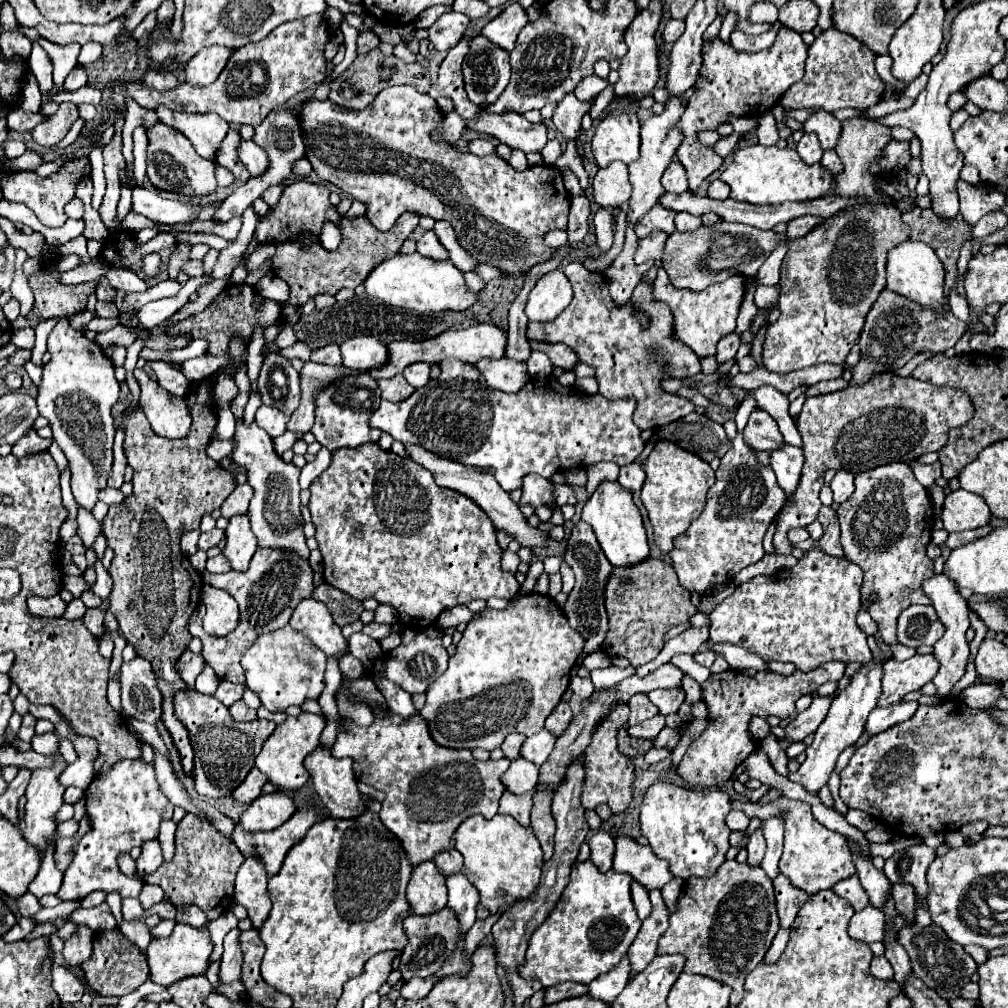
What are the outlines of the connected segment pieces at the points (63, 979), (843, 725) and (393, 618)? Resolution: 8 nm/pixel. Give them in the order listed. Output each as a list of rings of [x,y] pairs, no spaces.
[[[56,962],[52,966],[52,988],[60,996],[62,1004],[76,1004],[76,1002],[80,1002],[80,998],[84,994],[82,982],[68,968],[64,968]]]
[[[878,640],[876,644],[878,644],[878,648],[880,648],[880,660],[874,660],[874,658],[872,658],[870,662],[862,664],[862,668],[850,678],[850,684],[848,684],[844,690],[838,692],[838,696],[834,698],[834,702],[832,702],[832,706],[830,706],[826,718],[822,720],[822,724],[818,726],[818,730],[816,730],[816,734],[814,734],[814,742],[806,748],[808,758],[804,760],[804,764],[802,764],[796,772],[788,774],[788,780],[800,782],[806,790],[810,790],[810,792],[814,792],[814,794],[818,794],[820,786],[824,786],[824,784],[828,782],[828,776],[830,776],[832,768],[836,766],[836,760],[838,760],[840,752],[842,752],[848,744],[854,744],[854,742],[860,738],[868,714],[876,708],[876,700],[878,700],[878,696],[880,696],[882,664],[884,664],[888,658],[892,658],[890,648],[888,648],[882,640]]]
[[[378,604],[378,608],[374,610],[374,614],[376,614],[374,620],[376,620],[378,624],[388,624],[388,626],[398,624],[398,612],[396,612],[394,608],[386,606],[386,604]]]

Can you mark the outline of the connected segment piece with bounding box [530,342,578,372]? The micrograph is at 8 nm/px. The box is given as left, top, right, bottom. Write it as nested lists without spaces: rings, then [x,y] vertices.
[[[532,342],[530,346],[532,346],[532,350],[544,352],[554,366],[560,366],[560,368],[566,370],[566,372],[572,372],[574,366],[576,366],[576,362],[578,362],[576,352],[574,352],[572,348],[568,348],[566,344],[542,344],[542,342]]]

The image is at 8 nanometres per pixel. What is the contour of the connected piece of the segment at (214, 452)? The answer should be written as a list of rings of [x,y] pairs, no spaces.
[[[212,440],[212,442],[210,442],[210,446],[206,448],[206,452],[208,452],[208,456],[210,456],[212,460],[220,462],[224,456],[230,456],[230,452],[232,452],[232,442],[230,442],[230,440],[228,440],[228,442]]]

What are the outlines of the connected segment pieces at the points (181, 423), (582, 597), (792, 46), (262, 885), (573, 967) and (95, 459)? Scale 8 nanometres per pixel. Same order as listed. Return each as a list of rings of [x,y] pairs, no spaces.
[[[134,370],[134,378],[140,384],[140,408],[148,416],[152,430],[164,438],[184,438],[190,432],[192,416],[186,398],[172,396],[162,390],[158,382],[152,382],[144,370]]]
[[[578,522],[572,528],[572,536],[566,546],[566,560],[576,574],[576,584],[574,584],[572,592],[568,594],[564,614],[568,618],[568,624],[584,636],[584,652],[596,652],[602,646],[604,636],[608,632],[608,614],[604,608],[604,588],[608,582],[608,576],[612,574],[612,564],[608,564],[608,560],[604,558],[604,552],[600,550],[600,544],[596,542],[592,528],[584,522]]]
[[[780,28],[778,38],[772,48],[758,54],[736,52],[730,42],[722,42],[718,36],[702,44],[702,68],[700,80],[694,84],[694,94],[688,100],[688,108],[680,118],[678,127],[684,134],[682,144],[676,150],[678,162],[684,166],[690,192],[696,192],[698,186],[722,166],[722,158],[714,152],[712,146],[702,146],[698,142],[700,130],[716,130],[720,124],[728,122],[728,116],[754,116],[760,118],[764,112],[772,110],[778,104],[780,96],[804,76],[804,62],[808,46],[802,42],[798,32],[790,28]]]
[[[246,858],[236,876],[234,900],[248,910],[254,930],[260,930],[260,924],[264,924],[264,918],[268,918],[272,908],[266,884],[268,876],[264,872],[264,864],[258,858]]]
[[[590,860],[576,862],[556,908],[530,936],[526,962],[518,966],[518,974],[528,980],[540,980],[544,988],[568,980],[590,984],[600,974],[606,974],[628,952],[642,924],[630,898],[630,886],[632,876],[628,874],[614,870],[602,874]]]
[[[60,318],[56,328],[48,336],[48,352],[52,354],[52,360],[44,366],[44,376],[42,376],[42,386],[38,390],[38,412],[44,416],[54,432],[54,440],[62,448],[62,452],[68,458],[70,470],[72,470],[72,494],[76,502],[88,510],[98,500],[98,490],[106,486],[110,468],[112,468],[112,440],[114,440],[114,420],[112,420],[112,406],[118,400],[120,394],[120,384],[114,378],[114,364],[110,358],[104,356],[102,348],[94,342],[90,342],[84,332],[74,330],[66,318]]]

